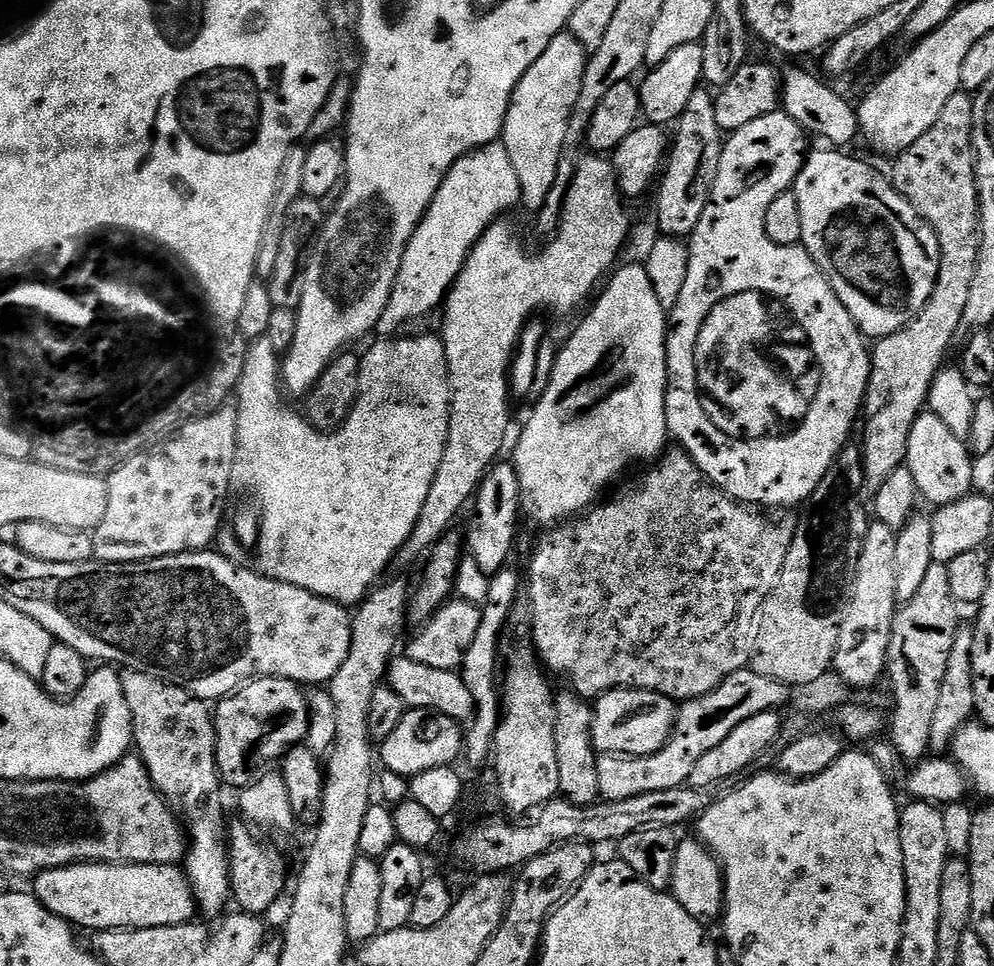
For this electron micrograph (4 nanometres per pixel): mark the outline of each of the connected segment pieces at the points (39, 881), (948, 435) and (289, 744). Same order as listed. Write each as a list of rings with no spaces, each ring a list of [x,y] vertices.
[[[71,864],[70,866],[62,866],[54,870],[46,870],[38,873],[31,881],[31,895],[45,908],[50,910],[58,918],[68,921],[69,924],[80,928],[92,928],[93,933],[104,931],[106,928],[153,928],[154,926],[178,926],[179,924],[187,924],[193,919],[192,915],[197,915],[198,909],[196,899],[192,893],[192,887],[188,881],[188,875],[184,872],[183,867],[174,864]]]
[[[928,410],[916,419],[914,430],[910,430],[906,467],[910,470],[910,474],[914,474],[917,493],[923,499],[925,496],[930,503],[934,504],[933,506],[941,506],[956,503],[969,496],[974,488],[972,486],[972,460],[974,461],[974,456],[969,445],[961,437],[956,436],[954,430],[950,430],[950,426],[946,426],[946,422],[942,422],[942,418],[938,418],[931,410]]]
[[[261,676],[255,680],[249,680],[247,684],[236,689],[230,696],[225,696],[223,700],[219,701],[214,708],[214,723],[216,726],[216,768],[220,771],[220,779],[225,785],[228,784],[233,790],[241,788],[248,788],[250,785],[256,783],[262,776],[269,775],[273,771],[272,768],[283,761],[284,756],[287,755],[292,748],[297,748],[299,744],[305,743],[308,738],[308,698],[305,689],[297,684],[295,680],[284,680],[281,676]]]

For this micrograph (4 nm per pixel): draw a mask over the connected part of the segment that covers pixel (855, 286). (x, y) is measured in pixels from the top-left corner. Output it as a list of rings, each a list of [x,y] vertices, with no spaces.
[[[809,151],[794,185],[794,191],[798,198],[798,210],[802,213],[802,247],[812,255],[814,262],[824,271],[824,276],[838,294],[842,306],[846,306],[850,318],[854,318],[856,327],[860,329],[861,333],[868,338],[889,336],[898,330],[907,328],[908,323],[924,309],[926,302],[930,302],[930,294],[934,292],[936,279],[940,273],[938,236],[936,231],[920,217],[918,210],[914,210],[914,206],[910,206],[910,202],[906,202],[904,195],[892,187],[891,179],[885,173],[883,176],[882,173],[875,172],[864,160],[855,160],[852,156],[843,156],[840,153],[843,151],[828,151],[832,152]]]

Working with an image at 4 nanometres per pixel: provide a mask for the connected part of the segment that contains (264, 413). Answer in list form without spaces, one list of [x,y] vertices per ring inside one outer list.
[[[268,335],[251,341],[247,345],[248,353],[246,354],[246,362],[242,366],[242,378],[240,385],[236,387],[234,393],[234,407],[238,414],[238,442],[236,443],[236,462],[238,468],[238,480],[244,483],[244,488],[248,492],[252,492],[252,496],[256,499],[256,504],[260,507],[258,511],[258,527],[260,530],[260,538],[258,541],[258,549],[260,548],[260,565],[258,571],[261,576],[269,576],[272,580],[278,582],[286,582],[290,586],[298,586],[302,590],[310,590],[310,594],[321,596],[327,600],[333,600],[335,604],[342,604],[345,606],[359,605],[360,601],[372,591],[374,585],[381,579],[380,575],[388,568],[388,563],[391,560],[397,559],[398,553],[404,547],[404,543],[410,538],[410,534],[414,530],[414,526],[418,522],[418,518],[422,514],[422,506],[426,506],[426,498],[432,495],[432,486],[436,483],[438,477],[442,472],[442,465],[444,462],[444,451],[446,450],[446,442],[448,441],[448,419],[450,418],[450,402],[452,401],[452,391],[448,385],[448,359],[446,359],[446,350],[444,349],[444,341],[439,335],[436,336],[408,336],[405,340],[380,340],[377,344],[372,344],[368,348],[368,353],[363,353],[360,356],[360,397],[356,400],[356,405],[352,408],[352,413],[346,418],[346,422],[342,427],[337,428],[334,432],[319,432],[317,428],[312,427],[303,415],[300,416],[296,412],[291,412],[290,409],[284,405],[284,400],[280,397],[282,393],[282,376],[278,369],[282,364],[281,353],[274,350],[273,344],[270,342]]]

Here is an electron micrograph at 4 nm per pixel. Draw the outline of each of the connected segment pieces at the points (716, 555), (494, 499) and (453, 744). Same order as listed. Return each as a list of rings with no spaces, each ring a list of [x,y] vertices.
[[[683,450],[672,451],[665,451],[664,455],[649,467],[652,469],[645,476],[640,476],[633,484],[626,485],[613,500],[605,499],[587,514],[553,527],[549,531],[552,533],[537,546],[536,554],[532,558],[532,566],[528,570],[528,584],[526,580],[528,616],[532,619],[530,644],[541,665],[546,666],[553,677],[556,675],[568,680],[567,687],[578,696],[595,698],[611,688],[641,688],[683,702],[710,694],[710,690],[730,678],[730,674],[749,667],[760,608],[780,580],[786,554],[798,527],[797,521],[780,520],[775,524],[774,521],[767,520],[763,511],[732,499],[716,485],[703,479],[689,453]]]
[[[497,462],[489,468],[474,497],[474,508],[475,504],[476,513],[468,524],[466,544],[470,549],[470,559],[478,562],[478,570],[491,578],[509,563],[507,560],[511,558],[512,547],[516,544],[516,519],[522,516],[520,483],[511,463]]]
[[[413,708],[405,711],[404,717],[398,722],[398,726],[394,726],[394,734],[390,734],[390,738],[382,741],[381,748],[384,749],[381,752],[379,749],[378,756],[379,759],[380,756],[384,759],[383,767],[399,776],[411,778],[426,770],[455,765],[457,763],[455,760],[460,760],[465,751],[465,733],[457,721],[446,718],[437,712],[431,712],[429,708]]]

